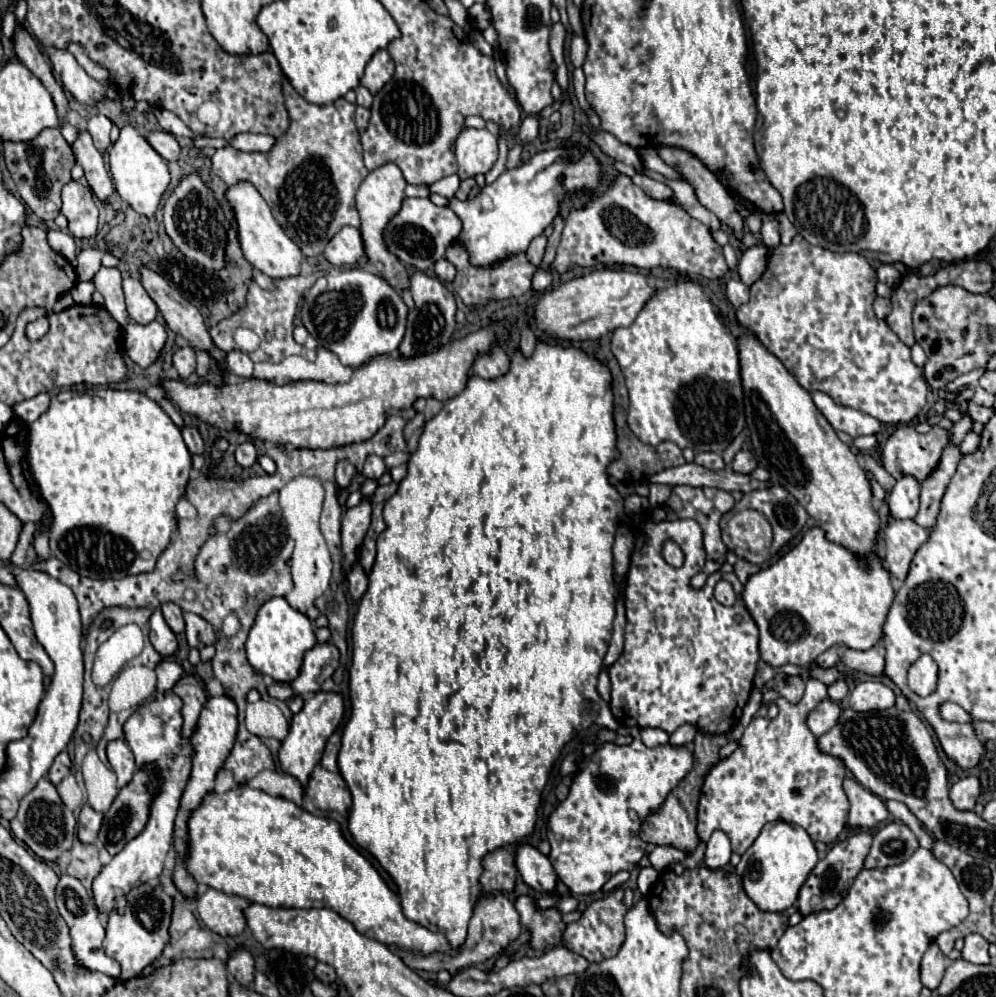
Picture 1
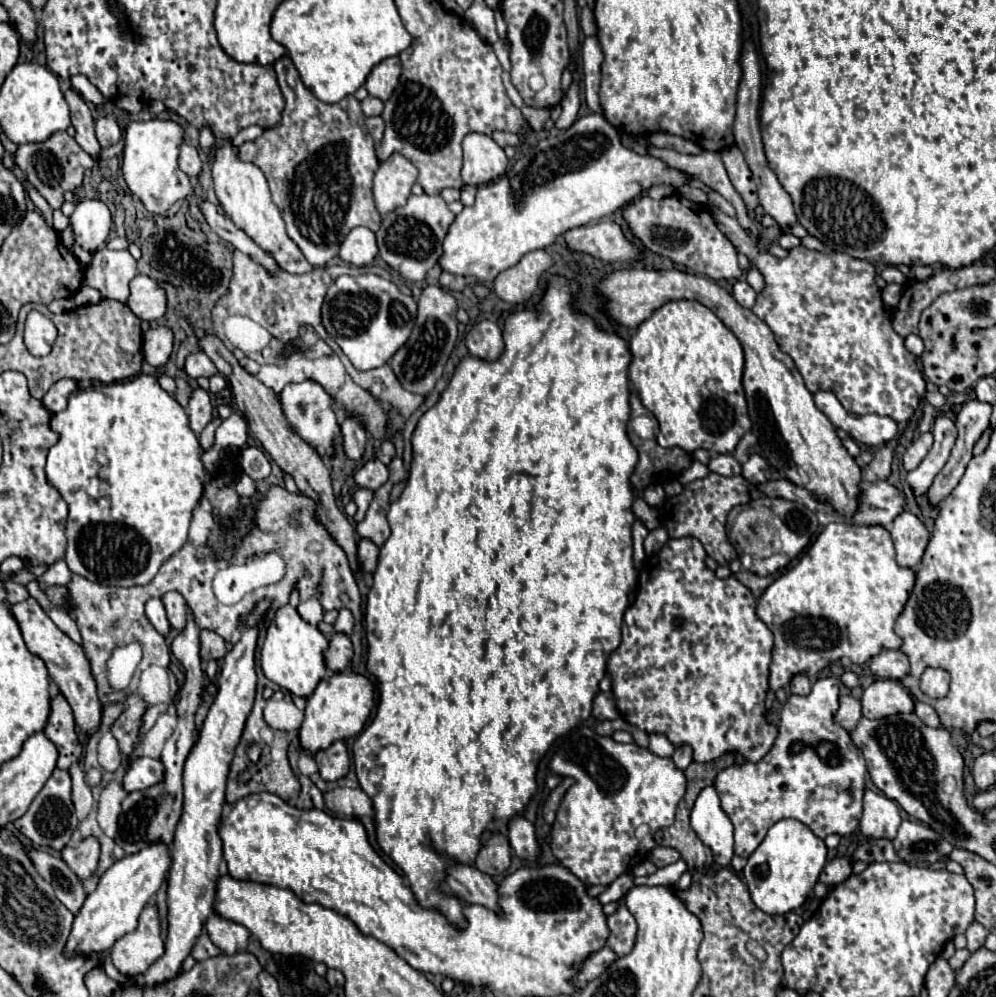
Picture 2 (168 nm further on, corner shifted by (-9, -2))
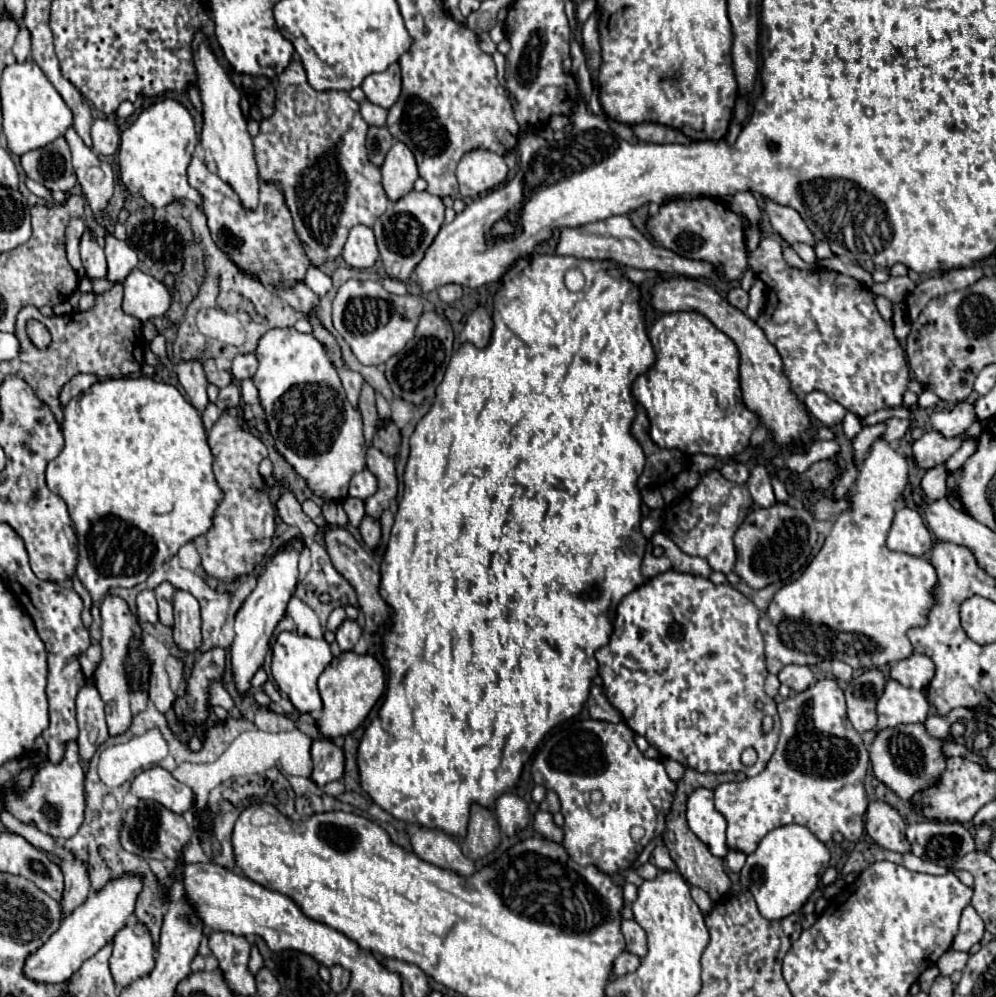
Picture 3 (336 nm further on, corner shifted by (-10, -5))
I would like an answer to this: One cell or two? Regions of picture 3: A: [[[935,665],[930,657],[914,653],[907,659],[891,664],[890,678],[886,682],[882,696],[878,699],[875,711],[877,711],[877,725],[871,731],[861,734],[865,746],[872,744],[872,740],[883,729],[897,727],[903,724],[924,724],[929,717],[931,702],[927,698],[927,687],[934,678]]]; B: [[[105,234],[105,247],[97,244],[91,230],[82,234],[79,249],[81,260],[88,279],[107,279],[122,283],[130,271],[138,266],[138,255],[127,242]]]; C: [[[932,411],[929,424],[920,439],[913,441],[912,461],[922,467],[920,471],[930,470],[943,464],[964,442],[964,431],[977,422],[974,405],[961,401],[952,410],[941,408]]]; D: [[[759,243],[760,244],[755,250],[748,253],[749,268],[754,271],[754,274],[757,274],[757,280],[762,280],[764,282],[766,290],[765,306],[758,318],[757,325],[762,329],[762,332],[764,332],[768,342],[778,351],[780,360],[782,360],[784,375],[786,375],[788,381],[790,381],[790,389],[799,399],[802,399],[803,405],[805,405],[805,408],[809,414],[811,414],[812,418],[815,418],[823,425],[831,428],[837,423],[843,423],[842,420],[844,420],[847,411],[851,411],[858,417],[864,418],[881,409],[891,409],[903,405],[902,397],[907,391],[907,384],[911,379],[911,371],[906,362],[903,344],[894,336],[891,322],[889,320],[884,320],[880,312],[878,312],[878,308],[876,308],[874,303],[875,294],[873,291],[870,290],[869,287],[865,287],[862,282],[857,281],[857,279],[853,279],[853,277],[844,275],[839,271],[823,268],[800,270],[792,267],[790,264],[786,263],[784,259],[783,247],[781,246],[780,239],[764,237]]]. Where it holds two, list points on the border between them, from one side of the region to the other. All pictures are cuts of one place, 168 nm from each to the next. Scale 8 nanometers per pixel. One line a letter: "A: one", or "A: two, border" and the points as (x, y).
A: two, border (891, 678), (894, 678), (904, 686), (925, 691)
B: two, border (103, 247), (106, 260), (105, 278)
C: two, border (928, 428), (937, 430), (947, 437), (957, 434), (961, 435)
D: two, border (801, 398), (810, 390), (820, 390), (839, 402), (847, 410)

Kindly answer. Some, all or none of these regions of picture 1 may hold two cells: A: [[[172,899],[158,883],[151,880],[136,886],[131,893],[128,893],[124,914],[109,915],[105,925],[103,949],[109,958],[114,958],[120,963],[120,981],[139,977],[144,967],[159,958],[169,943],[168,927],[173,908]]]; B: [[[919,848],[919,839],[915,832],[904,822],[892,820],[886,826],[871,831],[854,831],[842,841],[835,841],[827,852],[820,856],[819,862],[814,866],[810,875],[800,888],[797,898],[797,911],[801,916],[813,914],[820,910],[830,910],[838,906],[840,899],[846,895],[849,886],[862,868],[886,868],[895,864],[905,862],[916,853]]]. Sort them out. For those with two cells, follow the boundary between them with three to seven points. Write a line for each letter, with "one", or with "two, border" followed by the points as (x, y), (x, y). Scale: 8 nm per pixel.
A: one
B: two, border (873, 832), (869, 849), (863, 860), (864, 867)

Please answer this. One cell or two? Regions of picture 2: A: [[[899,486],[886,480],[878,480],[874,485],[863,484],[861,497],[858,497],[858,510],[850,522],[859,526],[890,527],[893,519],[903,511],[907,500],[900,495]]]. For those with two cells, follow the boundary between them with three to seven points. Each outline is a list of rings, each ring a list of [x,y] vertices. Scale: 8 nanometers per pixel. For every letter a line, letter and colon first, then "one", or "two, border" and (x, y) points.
A: one

